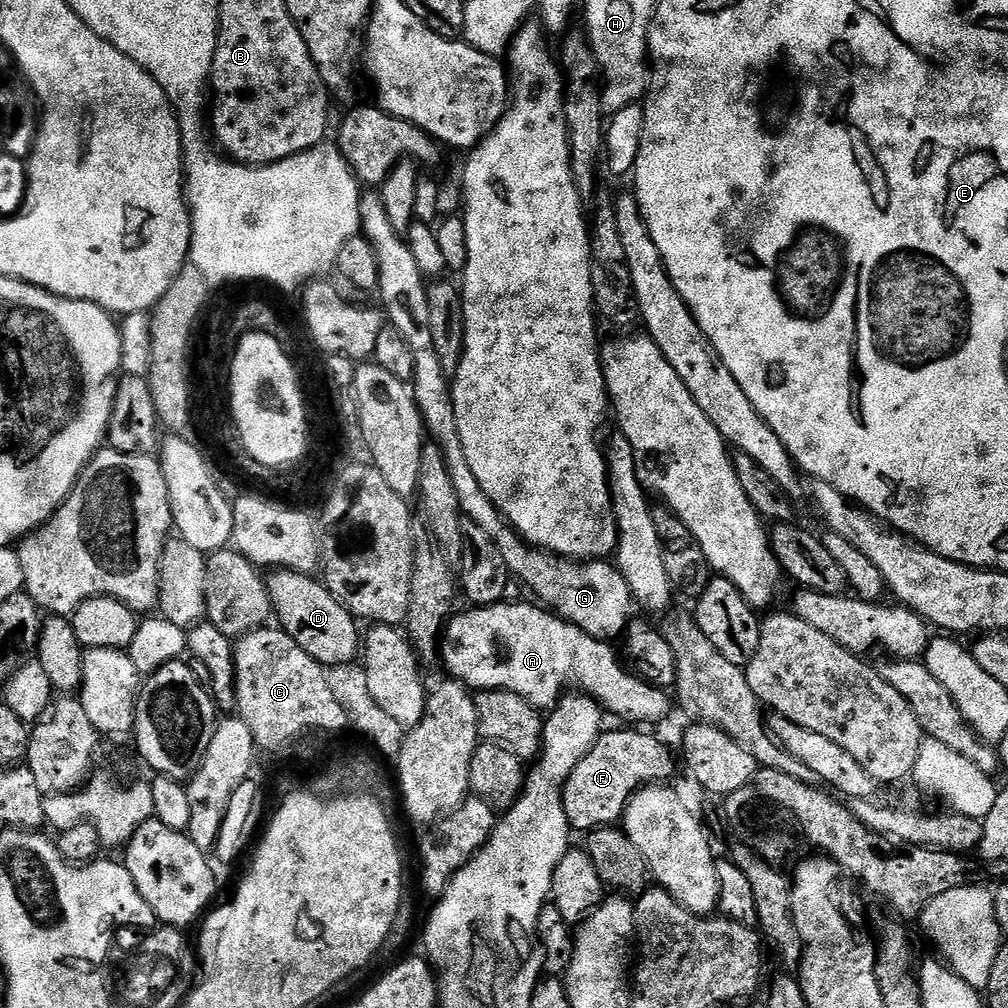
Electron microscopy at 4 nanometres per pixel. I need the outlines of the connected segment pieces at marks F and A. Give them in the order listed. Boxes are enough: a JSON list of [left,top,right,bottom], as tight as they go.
[[562,730,676,834],[438,602,672,726]]

